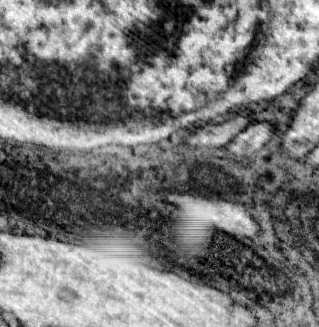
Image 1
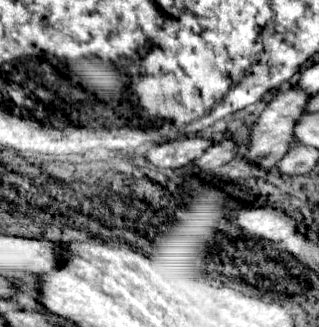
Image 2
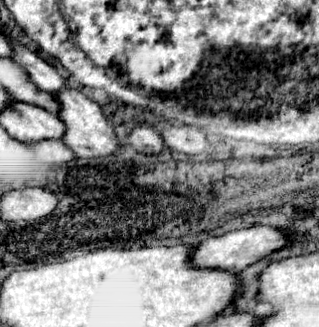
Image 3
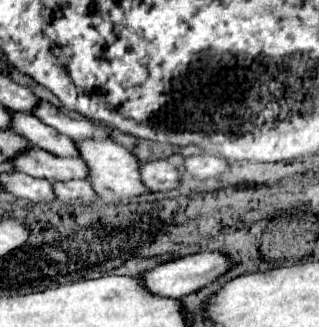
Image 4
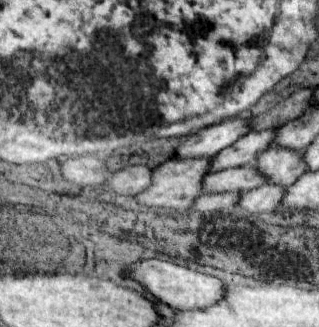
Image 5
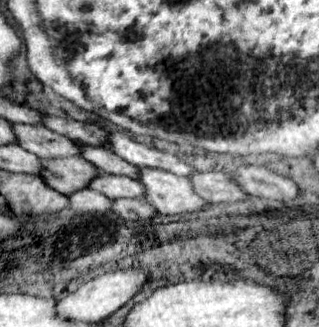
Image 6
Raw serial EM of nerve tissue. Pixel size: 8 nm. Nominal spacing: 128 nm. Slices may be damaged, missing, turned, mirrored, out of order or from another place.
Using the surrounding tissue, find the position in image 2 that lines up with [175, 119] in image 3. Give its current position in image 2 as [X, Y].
[152, 142]

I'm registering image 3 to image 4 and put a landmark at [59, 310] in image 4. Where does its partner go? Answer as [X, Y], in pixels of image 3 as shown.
[57, 279]

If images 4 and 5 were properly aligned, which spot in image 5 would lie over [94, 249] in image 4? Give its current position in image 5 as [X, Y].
[224, 249]

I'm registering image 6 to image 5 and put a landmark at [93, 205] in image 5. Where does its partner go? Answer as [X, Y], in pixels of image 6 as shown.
[225, 204]

